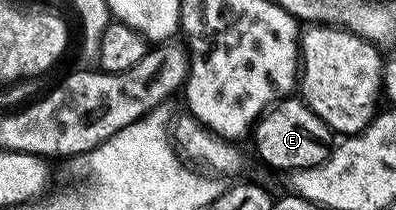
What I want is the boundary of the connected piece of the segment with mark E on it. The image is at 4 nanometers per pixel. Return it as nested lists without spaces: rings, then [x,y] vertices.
[[[288,97],[280,99],[273,106],[268,107],[263,116],[255,122],[253,128],[253,140],[255,139],[255,151],[271,167],[280,167],[284,173],[290,173],[305,167],[316,167],[319,163],[324,163],[331,155],[333,146],[333,132],[313,109],[309,109],[307,104],[299,97]]]

